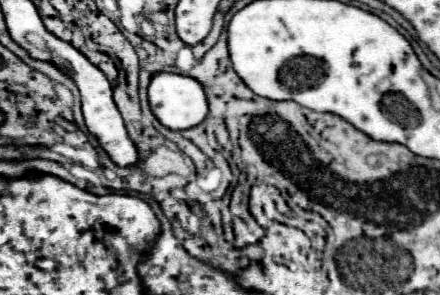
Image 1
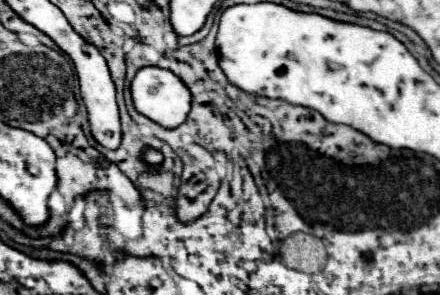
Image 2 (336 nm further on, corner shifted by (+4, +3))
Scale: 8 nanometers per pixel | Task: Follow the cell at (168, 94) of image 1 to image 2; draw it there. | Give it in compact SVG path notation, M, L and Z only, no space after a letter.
M142 67L134 81L132 81L132 99L134 99L134 107L138 113L142 113L144 117L152 119L154 123L166 127L166 129L176 129L180 127L188 113L190 113L190 89L182 83L182 79L178 75L174 75L168 69L162 67Z

